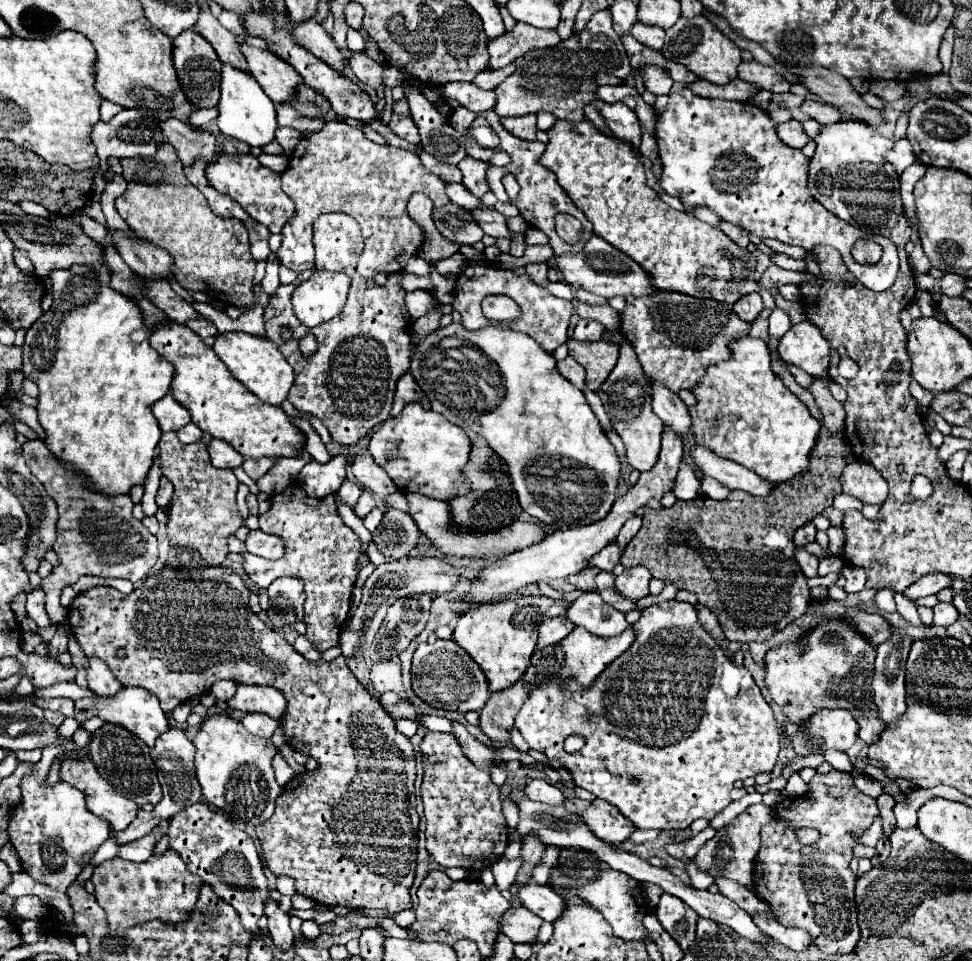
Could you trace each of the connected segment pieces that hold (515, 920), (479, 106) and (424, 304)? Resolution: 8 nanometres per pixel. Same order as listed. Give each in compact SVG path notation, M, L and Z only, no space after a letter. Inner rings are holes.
M526 907L520 909L508 909L500 919L500 931L508 935L514 943L534 943L538 939L540 925L544 921L530 913Z
M454 81L450 85L444 85L440 89L442 97L448 99L456 99L462 107L482 113L488 111L496 105L496 95L492 91L484 91L480 87L476 87L474 83L462 83L462 81Z
M418 289L418 291L412 291L412 293L406 293L406 307L410 311L410 317L416 319L416 317L430 313L430 309L436 309L438 303L436 303L436 299L432 297L430 291Z

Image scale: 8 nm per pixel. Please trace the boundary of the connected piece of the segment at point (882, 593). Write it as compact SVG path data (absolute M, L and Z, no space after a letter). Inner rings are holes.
M888 588L879 590L876 593L875 604L879 609L884 610L886 612L892 613L897 611L893 592Z

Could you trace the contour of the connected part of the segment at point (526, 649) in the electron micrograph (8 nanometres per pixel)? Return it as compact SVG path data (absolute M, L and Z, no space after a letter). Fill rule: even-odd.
M574 591L564 595L563 601L559 602L547 596L522 596L517 599L506 599L498 603L482 603L470 611L466 611L456 629L454 629L454 641L470 653L474 661L482 667L490 691L500 691L510 685L514 685L522 673L526 671L530 657L536 647L538 639L538 625L544 617L565 616L567 607L573 603L583 591ZM518 611L518 625L514 625L514 615Z

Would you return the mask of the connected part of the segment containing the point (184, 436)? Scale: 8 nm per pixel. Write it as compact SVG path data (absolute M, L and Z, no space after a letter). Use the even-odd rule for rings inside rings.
M188 423L178 431L178 439L182 443L198 443L202 439L202 429L198 429L194 423Z

